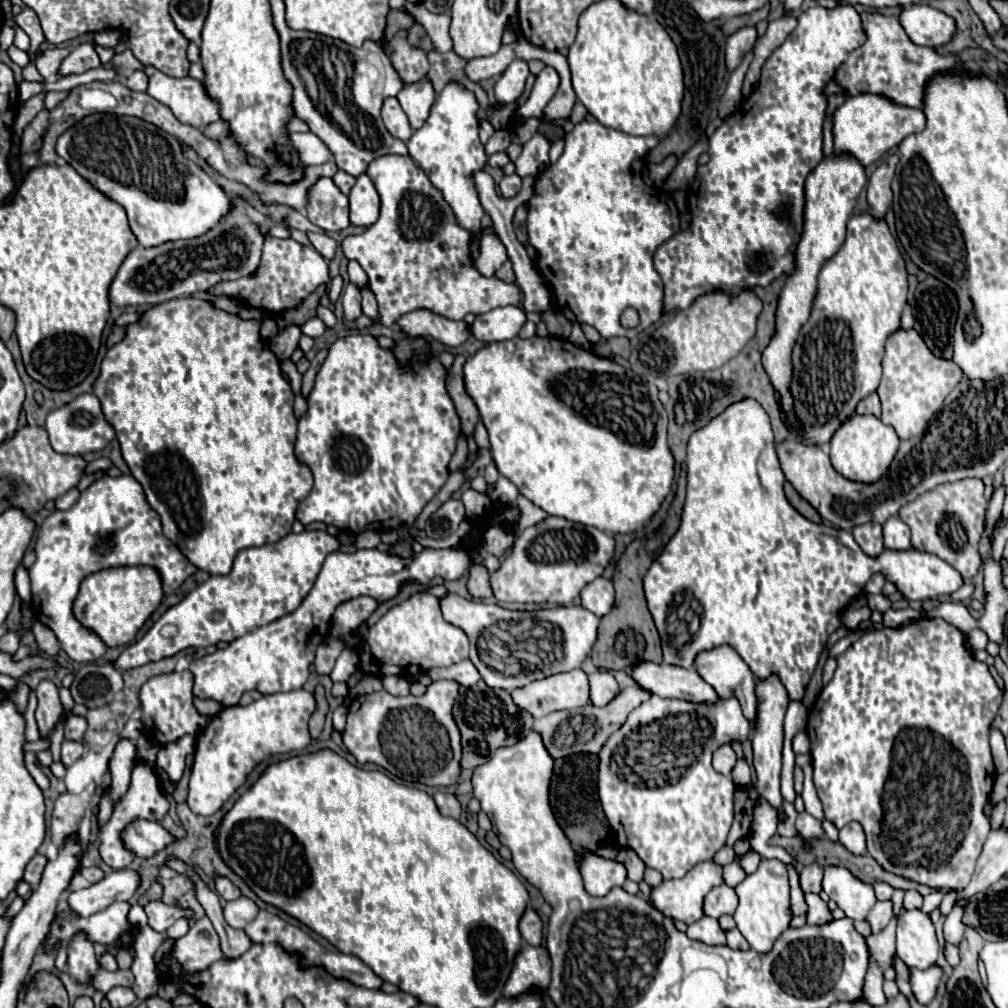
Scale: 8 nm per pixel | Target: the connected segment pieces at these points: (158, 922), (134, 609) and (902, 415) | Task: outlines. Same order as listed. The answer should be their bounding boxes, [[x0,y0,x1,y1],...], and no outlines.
[[145,902,193,932],[75,566,163,646],[877,330,961,440]]

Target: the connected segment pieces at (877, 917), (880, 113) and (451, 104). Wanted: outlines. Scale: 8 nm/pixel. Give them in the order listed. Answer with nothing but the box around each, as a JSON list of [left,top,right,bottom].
[[867,900,893,932],[833,92,925,166],[407,82,487,232]]

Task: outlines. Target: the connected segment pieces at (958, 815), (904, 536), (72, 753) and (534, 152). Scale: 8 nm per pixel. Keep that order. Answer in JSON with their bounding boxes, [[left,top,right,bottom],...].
[[807,618,1003,890],[883,516,911,550],[61,740,83,768],[515,132,551,176]]

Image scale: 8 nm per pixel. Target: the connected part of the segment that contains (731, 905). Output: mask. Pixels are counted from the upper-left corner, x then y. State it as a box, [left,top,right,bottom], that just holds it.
[705,884,739,918]

